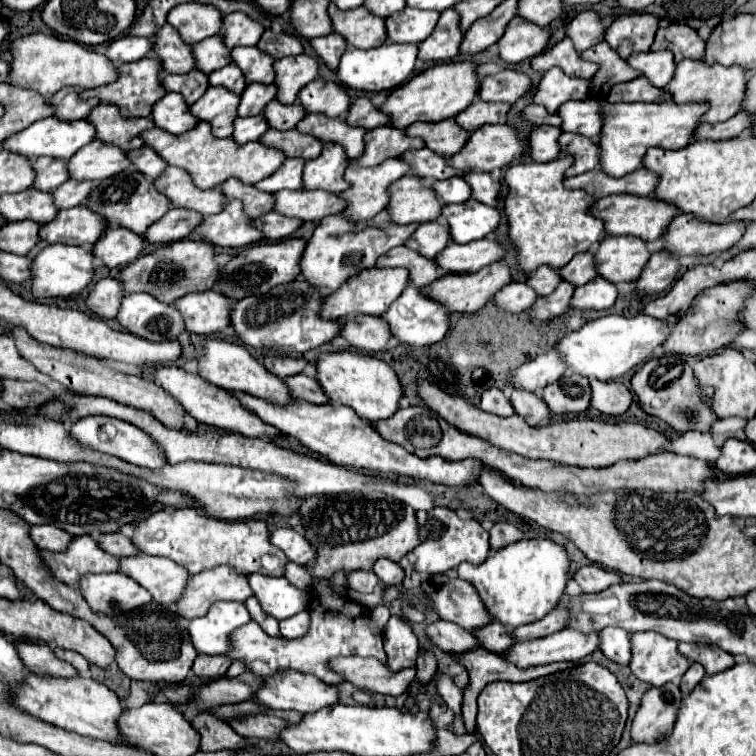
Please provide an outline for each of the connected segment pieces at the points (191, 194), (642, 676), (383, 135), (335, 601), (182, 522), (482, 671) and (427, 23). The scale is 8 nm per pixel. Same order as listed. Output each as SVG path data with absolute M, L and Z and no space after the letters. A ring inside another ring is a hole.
M167 166L165 174L161 174L155 180L155 184L157 184L159 192L165 192L165 196L169 196L173 200L173 206L197 210L203 216L217 214L227 204L227 198L221 196L219 190L197 188L191 174L177 166Z
M657 632L633 634L633 660L629 668L639 680L651 686L663 686L681 678L689 664L691 662L679 654L677 640L665 638Z
M379 126L367 132L365 136L367 148L361 158L353 160L351 164L365 164L365 166L377 166L387 158L397 158L407 150L423 148L425 142L421 138L411 138L403 128L395 126Z
M337 570L329 580L329 586L337 586L335 592L313 592L311 598L313 602L309 602L309 616L311 616L311 626L309 626L309 632L303 636L303 638L297 638L297 640L285 640L285 638L273 638L273 636L267 636L267 632L257 624L257 622L249 622L241 628L237 628L237 632L233 632L233 652L229 654L231 660L237 660L237 658L243 658L249 666L249 670L257 676L269 676L273 674L275 670L279 668L291 668L291 670L299 670L299 672L305 672L305 674L315 674L319 680L323 680L325 684L341 684L345 682L343 674L335 672L331 668L331 660L333 658L339 658L339 656L375 656L379 658L381 662L385 662L385 650L383 650L383 636L381 634L375 634L373 628L371 628L371 612L353 602L351 598L347 598L347 594L341 594L339 590L347 590L347 574L343 570Z
M181 508L171 512L155 512L143 524L135 528L133 544L151 556L171 558L185 566L191 574L211 570L217 564L237 564L239 572L271 574L283 576L287 566L287 556L283 550L275 548L271 542L271 530L265 520L221 520L205 516L199 508ZM255 548L271 548L271 552L257 552Z
M479 648L479 652L467 652L465 656L457 656L461 664L465 664L467 672L469 672L469 686L465 688L463 694L463 706L461 706L461 716L463 716L463 724L465 724L465 732L467 734L475 734L475 714L477 714L477 696L483 690L485 684L495 682L495 680L509 680L509 682L527 682L527 680L535 680L541 676L549 676L553 672L561 672L561 670L571 670L577 664L575 662L555 662L555 664L545 664L545 666L531 666L531 668L519 668L513 662L509 662L505 656Z
M405 8L401 12L395 12L387 18L387 36L393 42L423 42L433 28L437 26L439 12L433 10L417 10L417 8Z

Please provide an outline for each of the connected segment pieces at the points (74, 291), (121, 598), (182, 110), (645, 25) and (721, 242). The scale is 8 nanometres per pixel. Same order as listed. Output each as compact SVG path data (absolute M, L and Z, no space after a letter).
M53 244L43 248L37 258L33 260L33 294L35 296L47 296L47 298L67 298L77 296L81 290L87 288L87 284L95 276L95 256L87 246L67 246L67 244Z
M121 572L89 574L85 580L81 580L79 590L93 610L113 616L117 616L119 610L127 612L151 602L151 594Z
M177 92L165 94L153 106L151 116L159 128L163 128L171 134L185 134L191 128L195 128L199 122L199 118L193 116L193 112L189 110L189 104L185 102L185 98L179 96Z
M623 14L605 32L605 40L621 58L631 52L645 52L655 40L659 18L655 14Z
M679 214L667 228L665 250L675 256L719 254L733 248L745 234L749 222L707 224L689 214Z

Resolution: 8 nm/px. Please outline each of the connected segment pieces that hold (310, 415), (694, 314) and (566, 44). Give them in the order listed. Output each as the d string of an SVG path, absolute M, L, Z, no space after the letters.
M231 392L245 408L249 408L255 416L259 416L263 422L275 426L281 434L297 438L303 446L309 450L325 456L329 462L355 468L355 470L373 470L379 474L405 474L415 478L425 478L449 486L463 486L477 478L479 470L483 468L477 460L461 460L461 462L449 462L439 456L431 456L421 460L419 456L413 456L403 446L395 446L387 440L383 440L369 422L361 420L351 408L335 406L335 404L309 404L309 402L291 402L291 404L273 404L265 402L261 398L255 398L245 392Z
M729 282L729 284L719 284L719 286L713 286L713 288L707 288L705 292L701 292L701 296L695 298L693 306L677 320L671 334L661 344L661 350L671 352L671 354L697 356L697 354L715 352L719 348L729 346L737 338L737 334L743 330L739 326L737 314L741 310L745 298L749 298L753 288L755 288L755 284L749 284L749 282Z
M569 38L557 42L553 48L535 56L531 60L531 66L539 72L547 72L549 68L559 66L569 76L581 76L581 78L593 78L597 74L597 64L583 60L579 52L573 48L573 42Z

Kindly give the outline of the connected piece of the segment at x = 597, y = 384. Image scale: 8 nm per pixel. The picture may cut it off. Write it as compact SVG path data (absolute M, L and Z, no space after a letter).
M591 380L591 406L607 416L621 416L631 406L631 392L615 380Z

